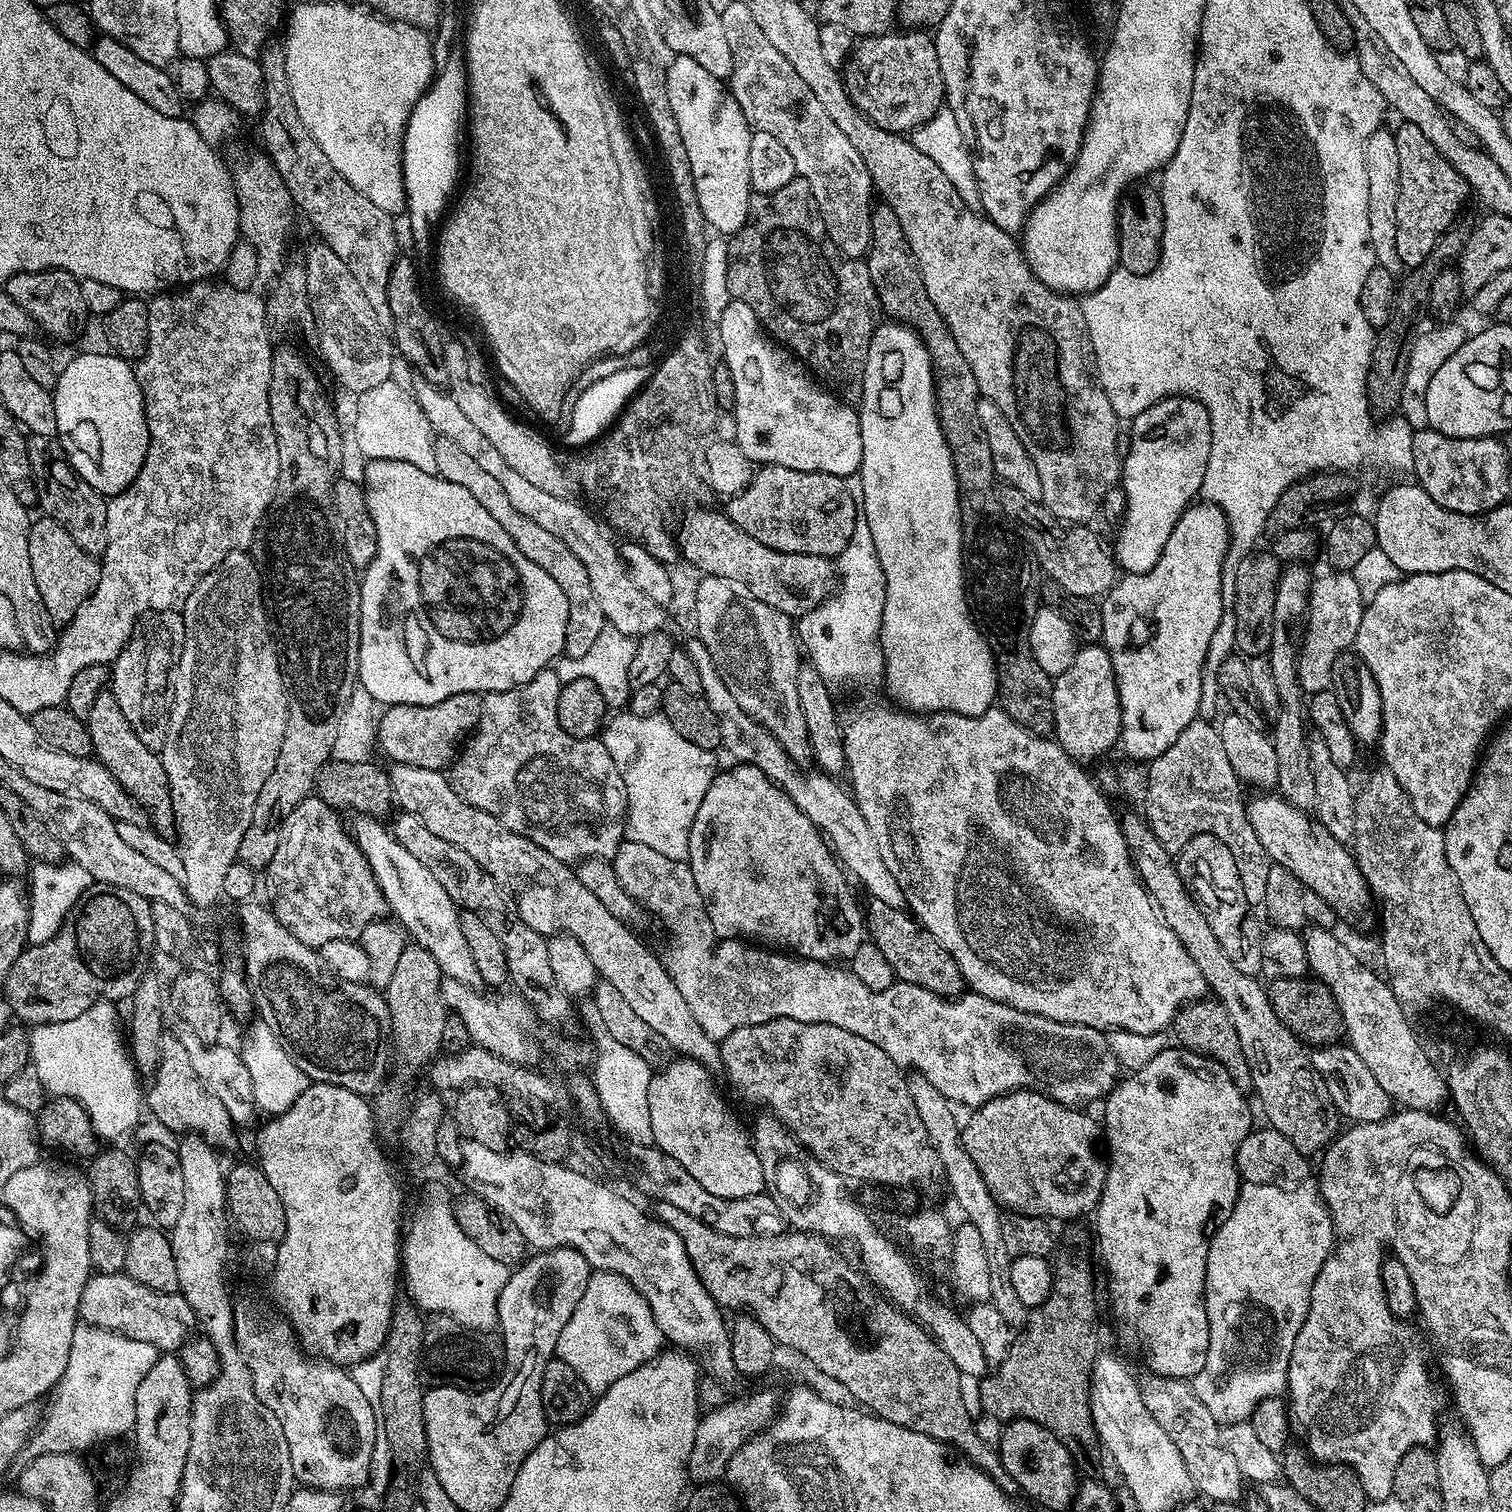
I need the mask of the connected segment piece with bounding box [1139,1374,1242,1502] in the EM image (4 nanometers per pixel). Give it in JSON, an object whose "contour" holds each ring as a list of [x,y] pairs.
{"contour":[[[1148,1374],[1145,1380],[1139,1381],[1142,1402],[1146,1402],[1146,1410],[1154,1414],[1154,1422],[1166,1430],[1170,1442],[1178,1446],[1178,1454],[1182,1454],[1182,1462],[1186,1462],[1186,1470],[1190,1474],[1195,1491],[1209,1496],[1209,1501],[1239,1501],[1242,1477],[1234,1458],[1230,1458],[1230,1450],[1220,1440],[1221,1425],[1202,1406],[1200,1399],[1194,1394],[1191,1383],[1187,1380],[1175,1380],[1171,1376]]]}

